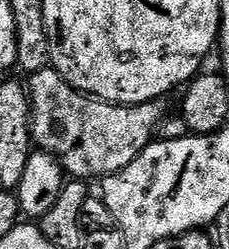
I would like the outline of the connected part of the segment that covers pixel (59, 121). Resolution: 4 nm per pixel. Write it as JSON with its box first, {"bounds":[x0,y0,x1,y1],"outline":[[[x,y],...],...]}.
{"bounds":[28,66,166,182],"outline":[[[47,66],[28,77],[29,135],[32,143],[40,151],[48,152],[61,163],[62,169],[70,177],[86,182],[100,181],[102,178],[123,170],[147,145],[154,143],[155,133],[166,119],[164,103],[148,104],[107,104],[85,93],[77,91],[57,73],[56,68]]]}

